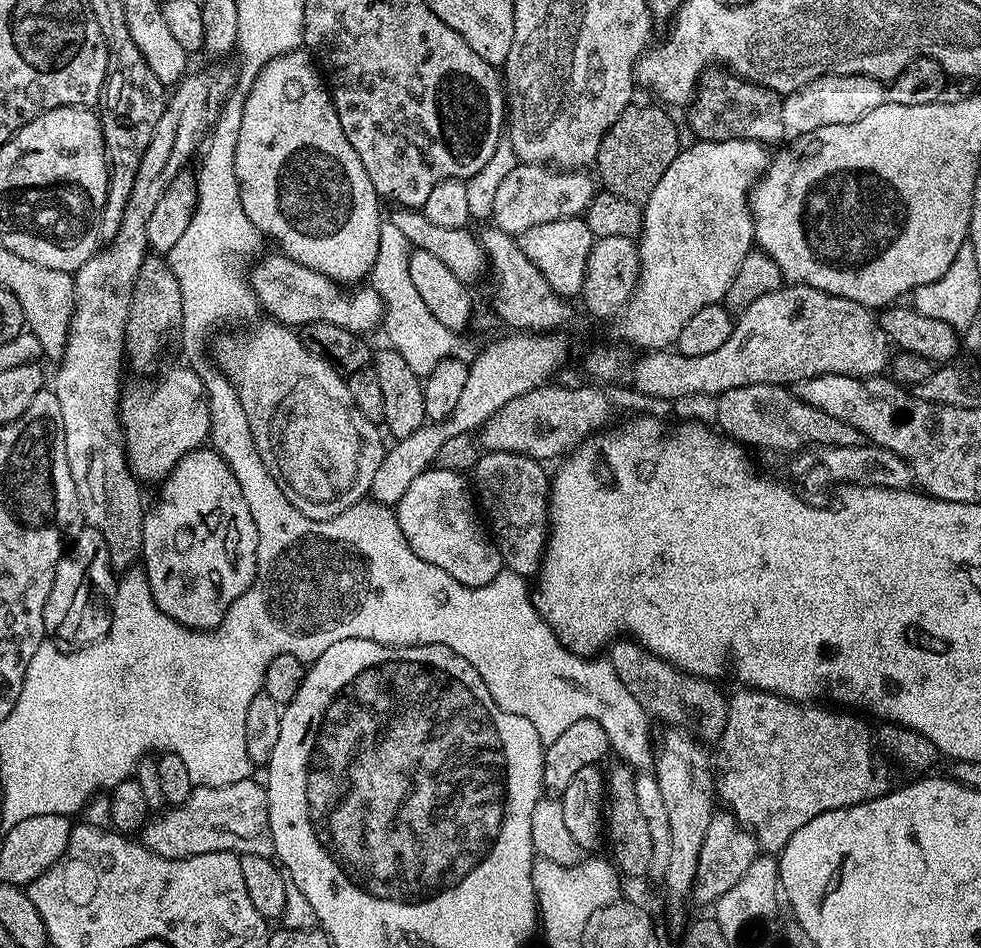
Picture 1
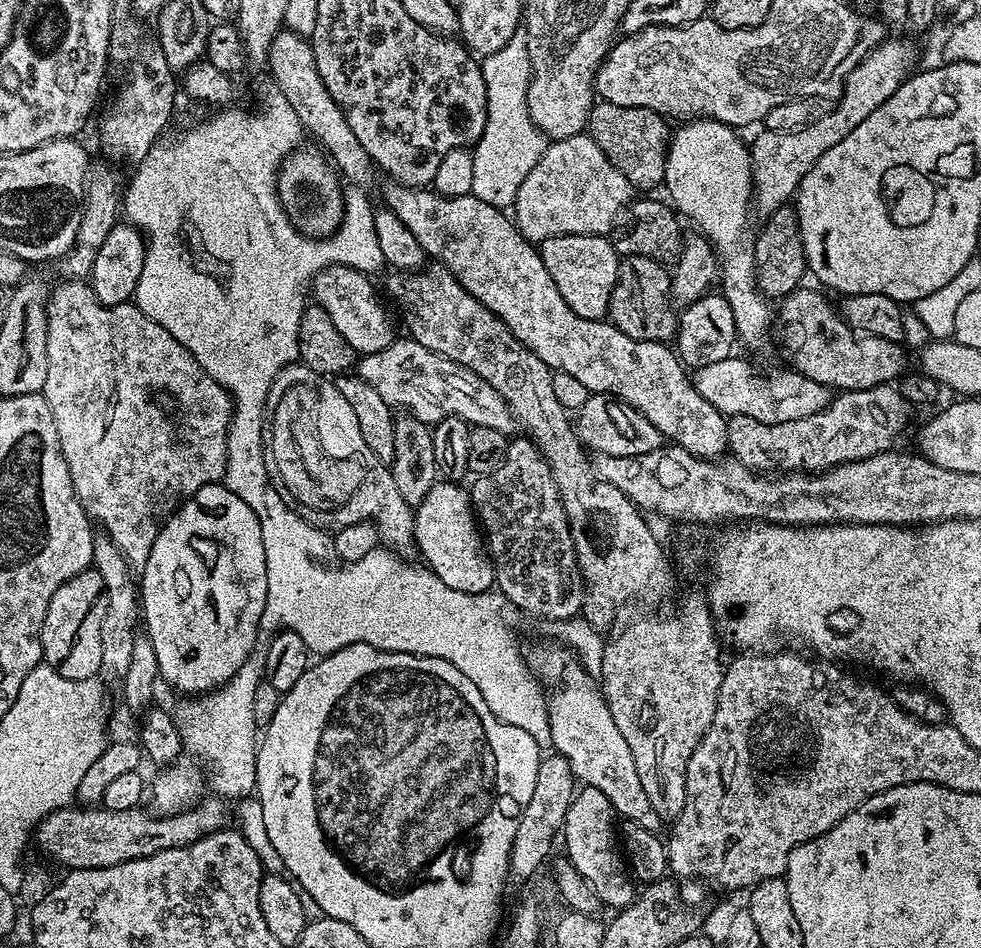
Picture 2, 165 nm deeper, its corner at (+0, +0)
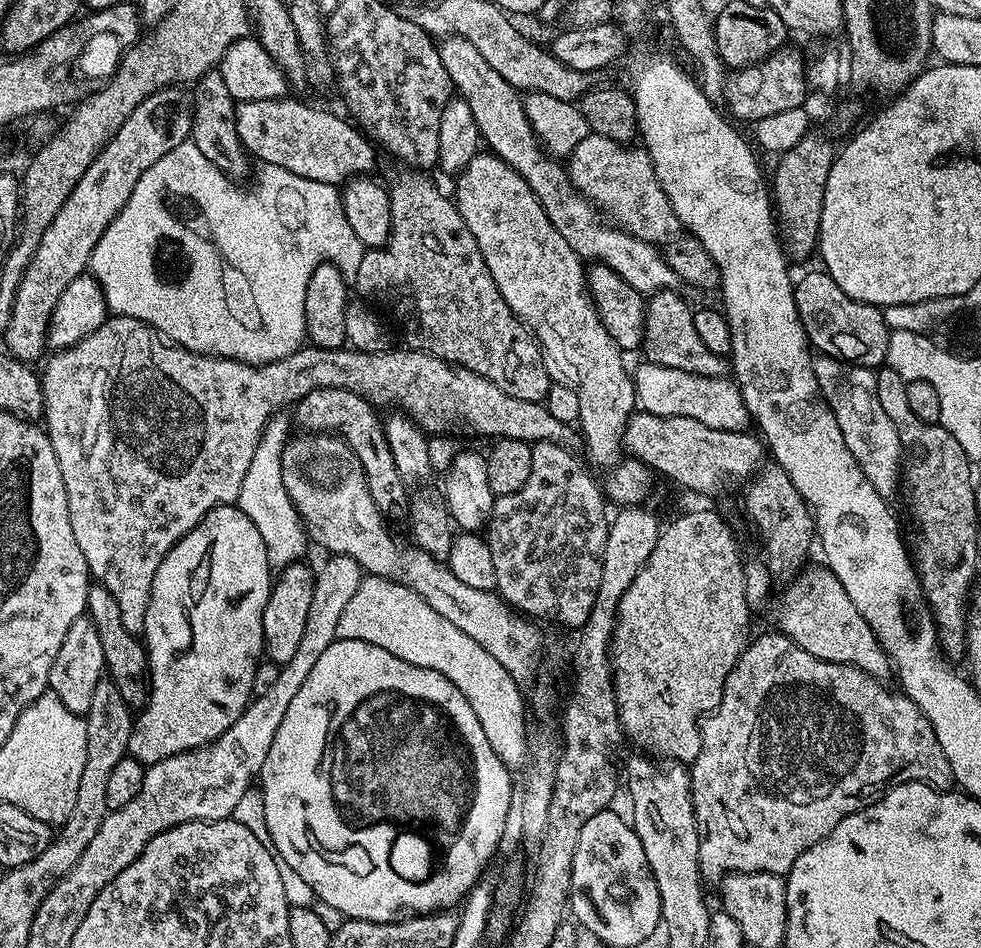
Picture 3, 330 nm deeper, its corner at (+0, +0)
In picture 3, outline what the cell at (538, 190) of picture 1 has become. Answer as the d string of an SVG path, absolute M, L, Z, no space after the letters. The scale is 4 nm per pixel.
M589 134L567 157L566 167L574 187L630 235L657 246L681 235L681 222L643 147L619 144L605 136Z

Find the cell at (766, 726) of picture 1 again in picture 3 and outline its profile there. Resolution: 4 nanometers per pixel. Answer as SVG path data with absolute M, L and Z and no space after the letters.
M776 630L758 637L757 640L755 637L745 648L726 678L722 702L703 721L700 737L702 746L698 750L698 758L690 766L690 775L694 818L696 828L700 831L700 874L708 882L719 882L729 872L769 872L775 876L787 877L788 871L792 869L794 862L798 862L801 854L810 850L810 846L822 842L822 838L826 838L826 834L830 834L830 830L834 830L834 826L838 826L842 818L872 803L874 798L893 788L895 784L908 784L916 780L920 784L930 784L937 790L951 789L954 784L950 762L946 762L946 754L942 754L942 746L938 746L938 738L926 714L922 714L920 707L909 696L905 696L900 690L892 693L881 681L854 666L814 658L814 654L802 650L802 646Z

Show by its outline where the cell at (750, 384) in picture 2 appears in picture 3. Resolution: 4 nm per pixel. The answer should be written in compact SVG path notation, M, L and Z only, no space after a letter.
M644 362L640 369L635 369L634 383L639 407L650 414L694 418L694 422L702 422L702 426L710 426L714 430L743 432L749 427L750 415L746 402L740 393L740 386L724 376L699 376L698 374L690 374L686 370L674 370L661 364Z

